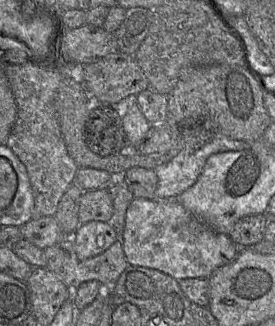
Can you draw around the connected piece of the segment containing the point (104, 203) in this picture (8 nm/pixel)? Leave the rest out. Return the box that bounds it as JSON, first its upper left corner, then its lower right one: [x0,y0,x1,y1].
[78,189,113,224]

